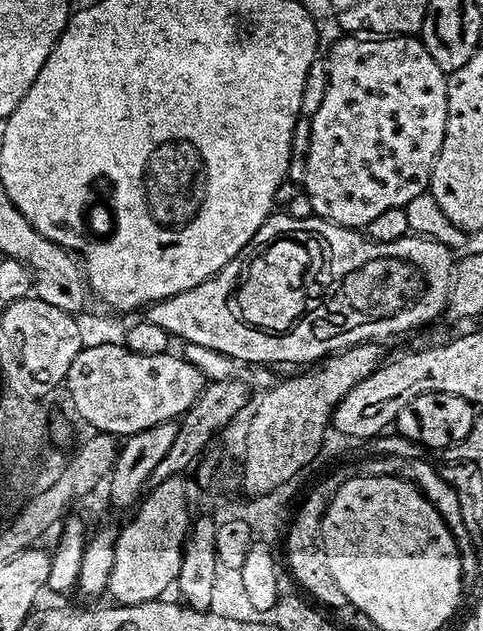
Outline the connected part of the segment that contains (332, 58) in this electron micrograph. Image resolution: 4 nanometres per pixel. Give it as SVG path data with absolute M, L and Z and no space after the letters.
M340 36L328 50L326 65L328 83L326 94L322 96L322 104L318 104L318 112L310 117L312 131L309 138L309 152L305 160L305 178L303 193L308 195L315 217L324 218L336 226L345 226L348 230L360 230L370 220L375 220L381 212L390 212L390 208L408 206L414 196L425 193L432 180L432 169L436 163L438 152L442 148L442 140L446 132L448 119L448 80L446 72L434 64L434 56L426 52L424 43L416 36Z

